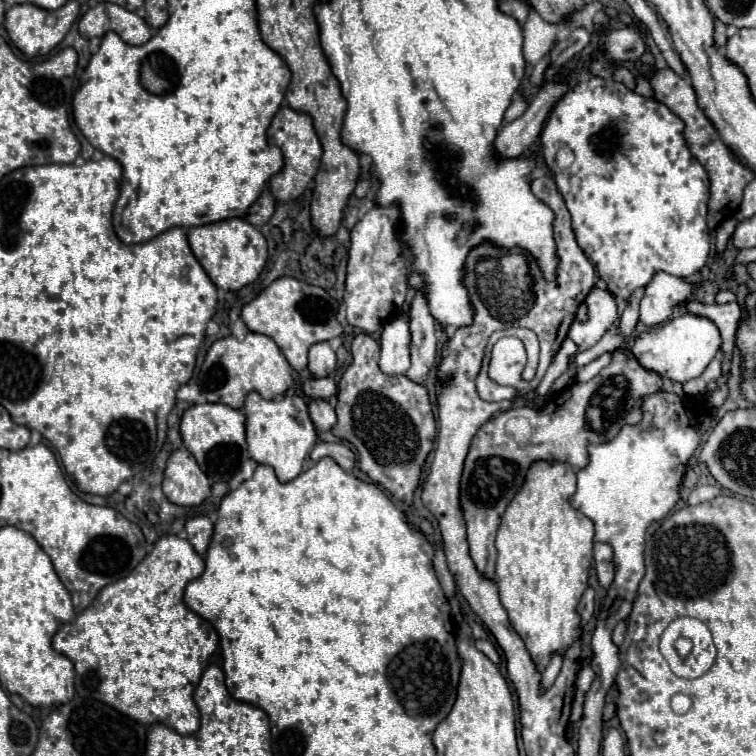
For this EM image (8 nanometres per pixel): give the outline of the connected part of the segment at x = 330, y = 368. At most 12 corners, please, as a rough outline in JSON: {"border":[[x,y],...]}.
{"border":[[328,342],[310,346],[308,370],[328,376],[336,368],[336,354]]}

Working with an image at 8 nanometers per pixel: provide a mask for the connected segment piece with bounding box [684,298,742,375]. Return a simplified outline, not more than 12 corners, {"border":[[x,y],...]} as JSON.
{"border":[[690,298],[684,308],[718,326],[722,375],[731,368],[740,304],[708,306]]}

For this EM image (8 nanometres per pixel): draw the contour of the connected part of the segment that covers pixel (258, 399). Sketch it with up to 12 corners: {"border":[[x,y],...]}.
{"border":[[304,398],[244,400],[250,458],[280,482],[316,444]]}

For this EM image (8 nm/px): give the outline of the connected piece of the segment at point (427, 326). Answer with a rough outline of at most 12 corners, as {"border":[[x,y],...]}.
{"border":[[418,290],[408,308],[410,358],[406,372],[426,382],[436,362],[436,320]]}

